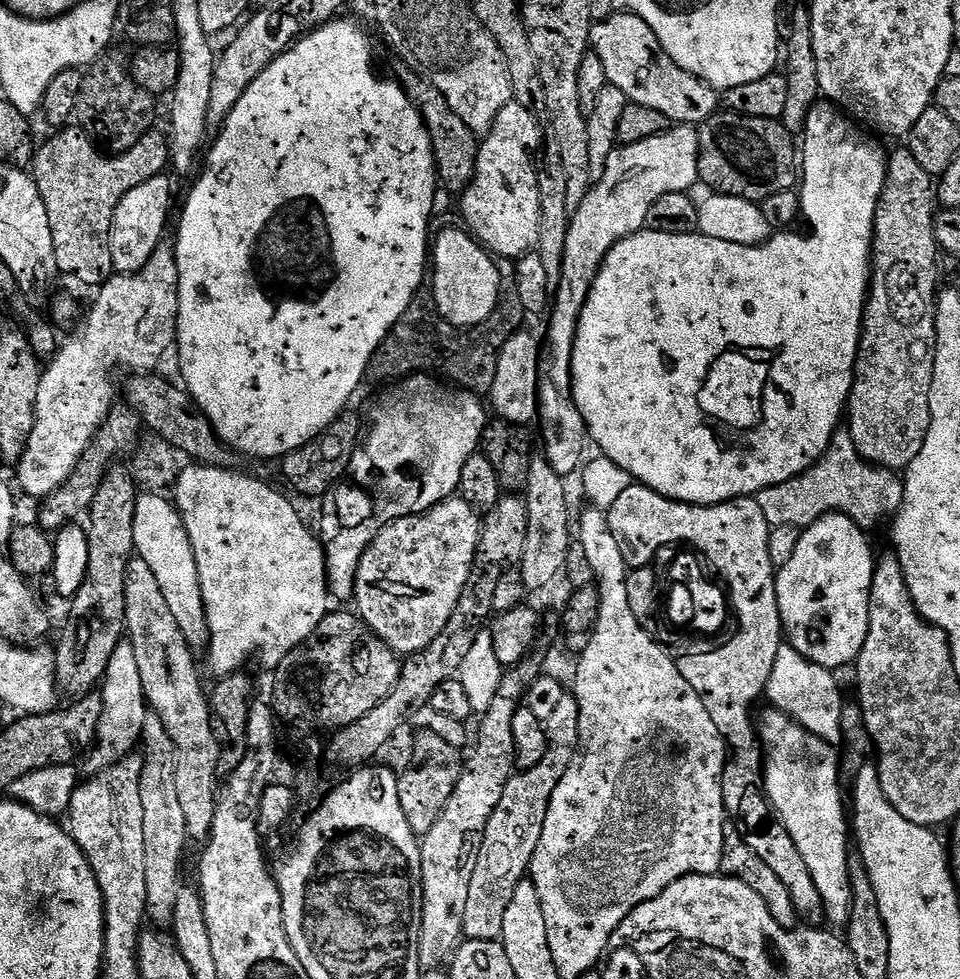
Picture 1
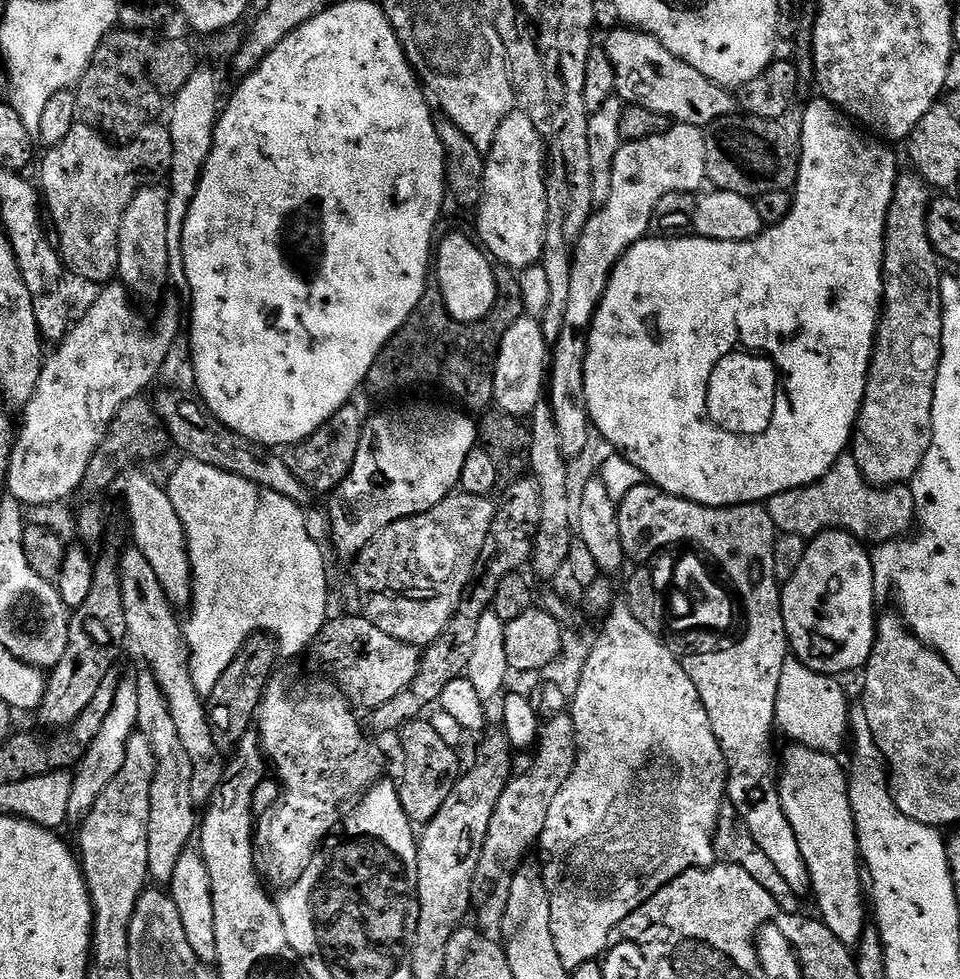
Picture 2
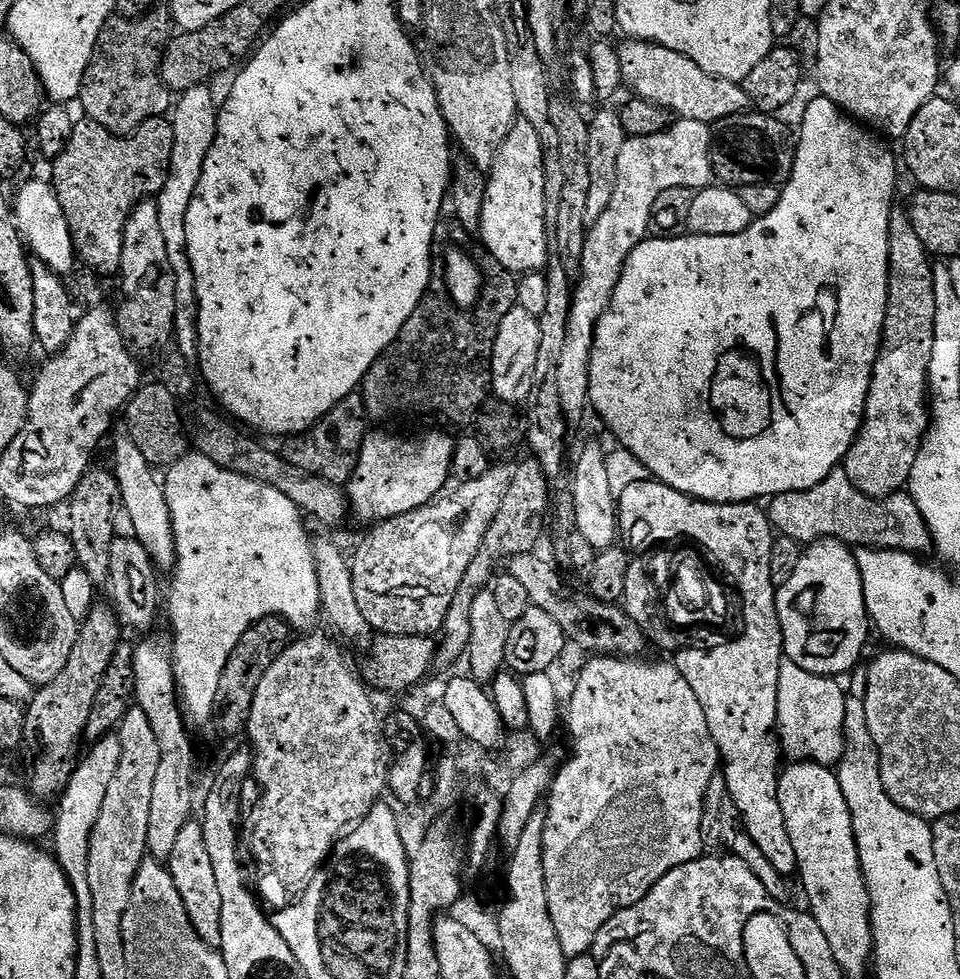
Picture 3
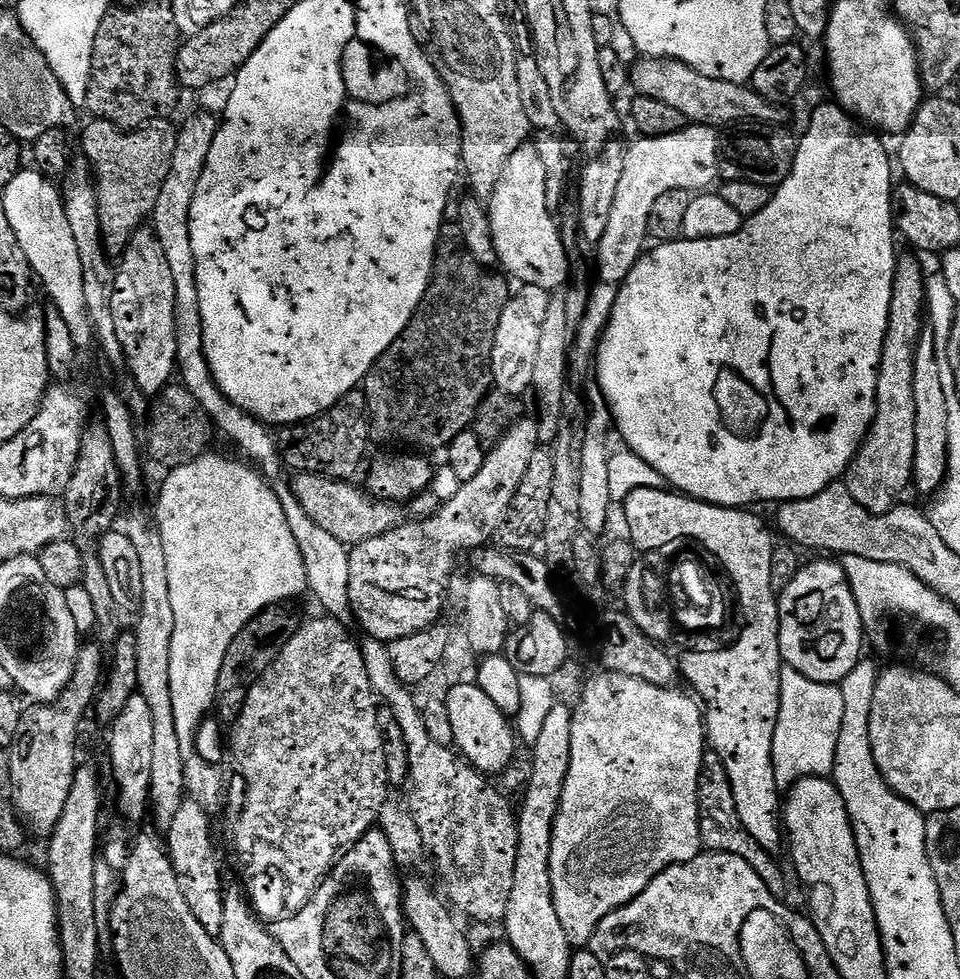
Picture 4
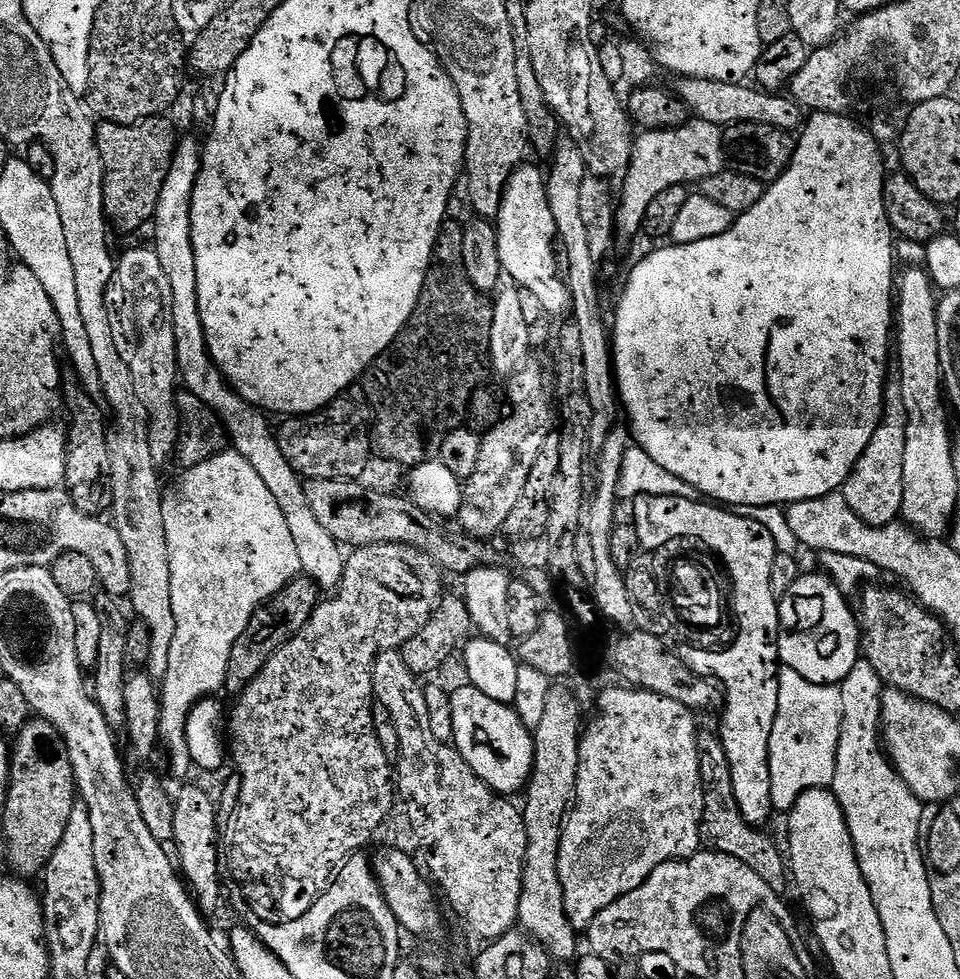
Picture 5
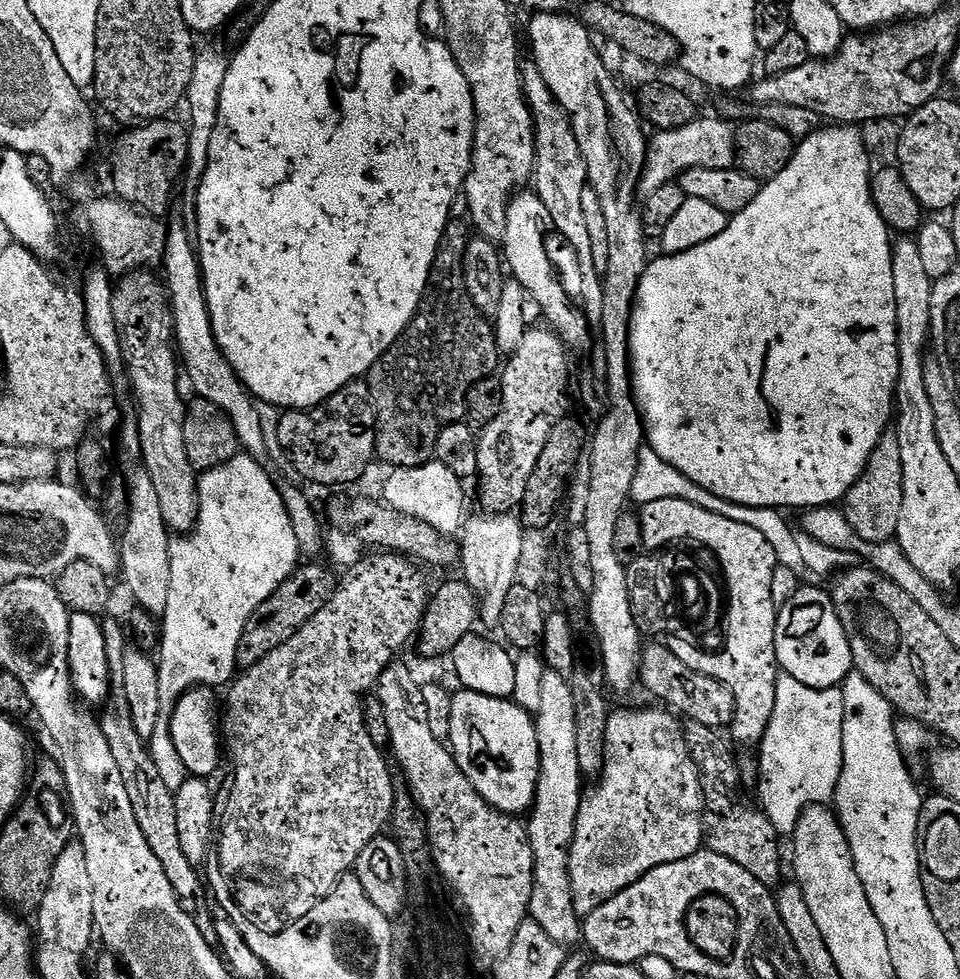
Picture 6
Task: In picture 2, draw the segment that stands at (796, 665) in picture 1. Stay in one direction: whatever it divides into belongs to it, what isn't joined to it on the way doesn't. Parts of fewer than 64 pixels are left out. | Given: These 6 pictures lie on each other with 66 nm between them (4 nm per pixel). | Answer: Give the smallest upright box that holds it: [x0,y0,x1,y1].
[776,658,848,753]

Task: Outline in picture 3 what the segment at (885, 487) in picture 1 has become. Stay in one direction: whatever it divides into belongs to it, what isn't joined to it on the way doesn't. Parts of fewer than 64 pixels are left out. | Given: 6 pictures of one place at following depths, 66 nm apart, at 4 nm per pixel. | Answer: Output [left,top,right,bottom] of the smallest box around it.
[766,470,933,554]

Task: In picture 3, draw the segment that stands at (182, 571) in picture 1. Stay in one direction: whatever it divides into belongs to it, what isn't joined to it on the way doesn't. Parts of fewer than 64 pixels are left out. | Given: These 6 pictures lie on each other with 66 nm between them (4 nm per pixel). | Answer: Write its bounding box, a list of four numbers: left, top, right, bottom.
[112,434,176,569]

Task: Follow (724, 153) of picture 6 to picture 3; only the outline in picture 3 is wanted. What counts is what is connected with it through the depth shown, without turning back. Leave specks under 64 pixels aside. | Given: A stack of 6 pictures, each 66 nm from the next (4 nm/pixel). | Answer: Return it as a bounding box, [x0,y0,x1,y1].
[558,119,713,425]

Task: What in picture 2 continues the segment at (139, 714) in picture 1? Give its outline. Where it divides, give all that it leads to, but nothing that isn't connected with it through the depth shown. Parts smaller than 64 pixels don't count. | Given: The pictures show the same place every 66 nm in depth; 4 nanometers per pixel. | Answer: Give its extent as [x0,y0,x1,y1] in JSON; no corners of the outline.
[69,679,138,818]

